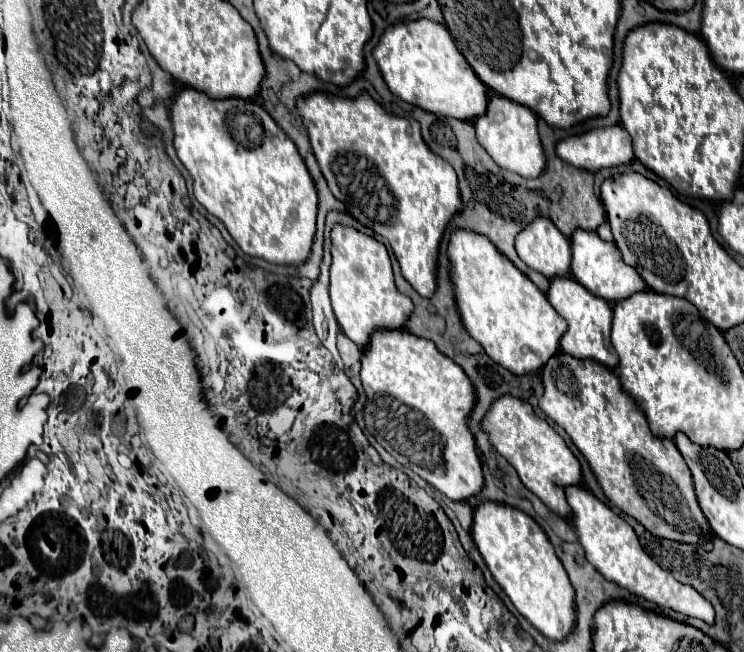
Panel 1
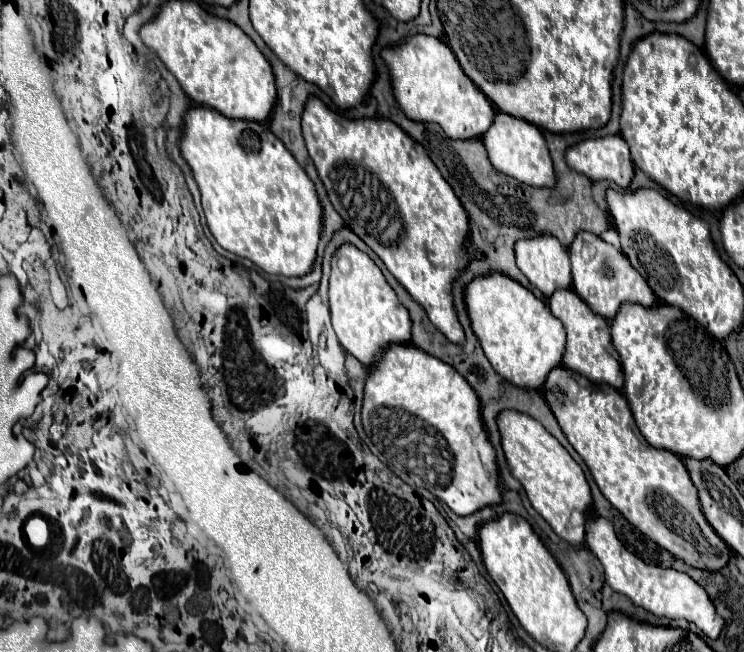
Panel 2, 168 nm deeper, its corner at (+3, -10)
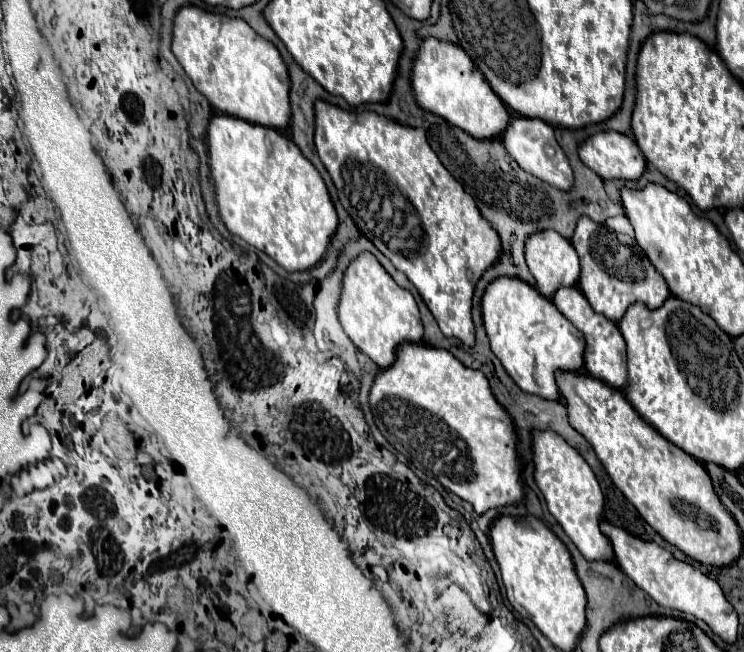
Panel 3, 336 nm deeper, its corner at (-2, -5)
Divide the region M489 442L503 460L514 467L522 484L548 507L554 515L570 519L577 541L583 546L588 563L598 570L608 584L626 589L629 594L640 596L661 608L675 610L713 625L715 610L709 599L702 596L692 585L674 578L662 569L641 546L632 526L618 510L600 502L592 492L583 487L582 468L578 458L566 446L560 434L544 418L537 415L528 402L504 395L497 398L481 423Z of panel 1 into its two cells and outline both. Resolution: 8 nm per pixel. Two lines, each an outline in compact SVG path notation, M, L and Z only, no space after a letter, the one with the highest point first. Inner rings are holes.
M504 395L497 398L481 423L489 442L503 460L514 467L522 484L548 507L554 515L570 519L565 487L581 485L581 464L560 434L544 418L537 415L528 402Z
M582 484L565 487L565 497L570 509L570 526L575 529L577 541L583 546L585 558L609 581L608 584L613 583L621 589L626 589L629 594L640 596L649 603L660 606L660 609L671 608L708 625L714 624L715 610L709 599L702 596L692 585L676 580L672 573L662 569L652 556L642 549L641 539L618 510L600 502Z

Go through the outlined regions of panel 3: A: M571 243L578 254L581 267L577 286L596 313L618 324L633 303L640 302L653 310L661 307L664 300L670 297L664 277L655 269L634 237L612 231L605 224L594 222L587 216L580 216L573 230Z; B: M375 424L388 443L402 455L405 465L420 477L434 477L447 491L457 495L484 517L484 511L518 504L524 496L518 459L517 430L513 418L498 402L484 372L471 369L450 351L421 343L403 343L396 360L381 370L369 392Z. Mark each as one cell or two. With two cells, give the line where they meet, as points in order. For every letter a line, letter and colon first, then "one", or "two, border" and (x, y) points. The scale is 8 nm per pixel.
A: one
B: one

